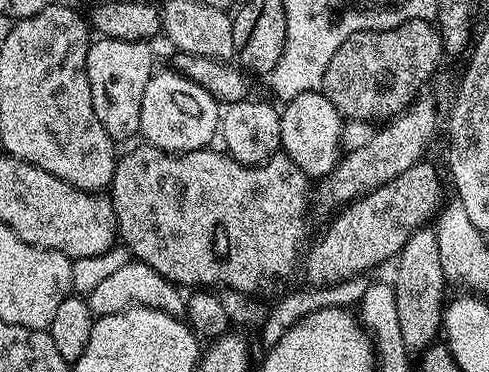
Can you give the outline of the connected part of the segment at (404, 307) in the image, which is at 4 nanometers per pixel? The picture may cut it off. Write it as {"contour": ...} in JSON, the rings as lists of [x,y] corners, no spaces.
{"contour":[[[433,227],[417,229],[403,243],[395,258],[397,270],[391,276],[395,291],[395,311],[399,311],[399,332],[406,350],[420,351],[438,340],[443,329],[443,308],[447,303],[447,282],[439,263],[439,239]]]}

